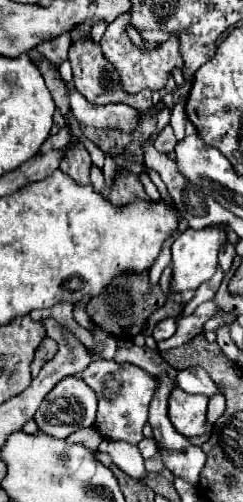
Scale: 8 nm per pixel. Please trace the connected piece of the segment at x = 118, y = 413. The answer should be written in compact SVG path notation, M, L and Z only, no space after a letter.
M93 361L83 373L83 381L95 391L99 399L95 427L105 439L125 441L129 445L139 445L143 439L143 427L149 415L149 401L155 391L155 377L131 363L115 363L115 361Z

